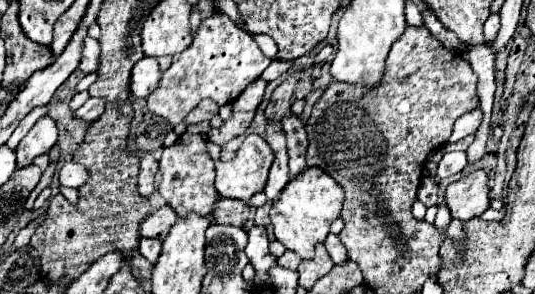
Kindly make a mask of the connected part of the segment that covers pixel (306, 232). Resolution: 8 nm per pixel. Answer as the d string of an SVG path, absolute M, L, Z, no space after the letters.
M307 167L285 185L281 195L273 203L269 217L275 227L275 237L285 249L295 251L301 259L313 259L313 247L325 241L331 223L341 213L341 207L343 189L339 187L339 183L335 183L335 179L331 179L331 175L327 175L323 169Z

